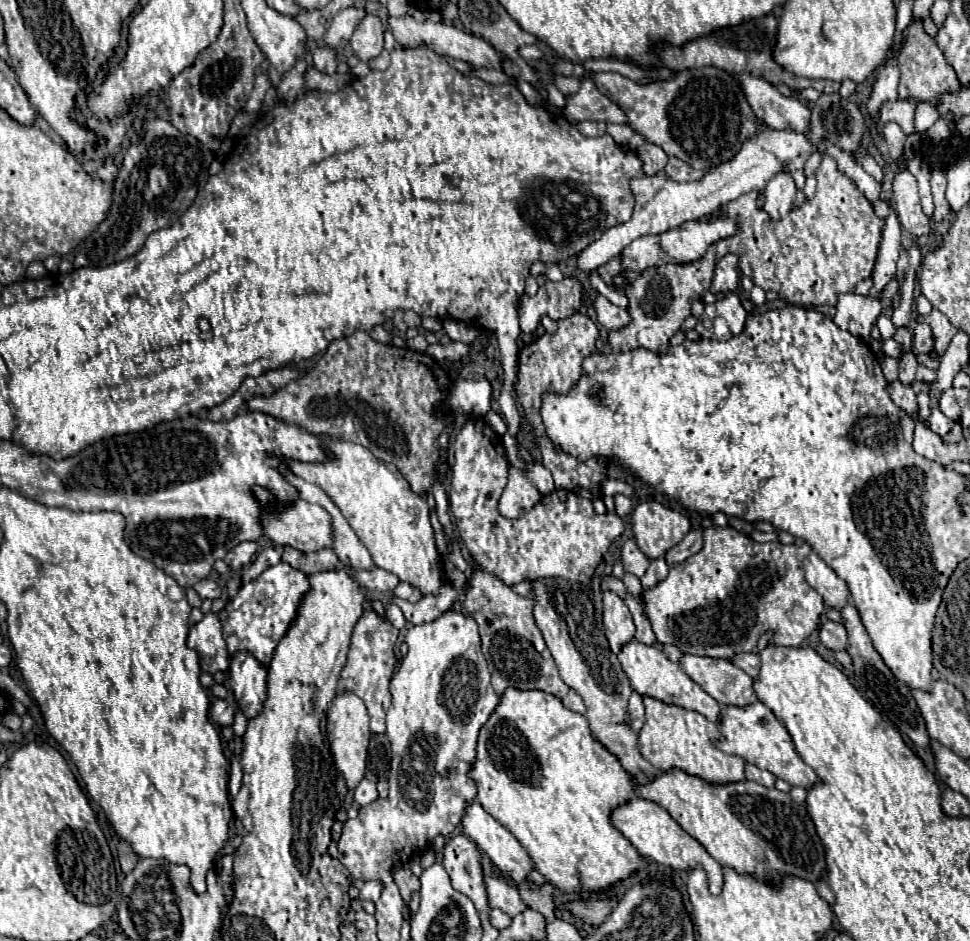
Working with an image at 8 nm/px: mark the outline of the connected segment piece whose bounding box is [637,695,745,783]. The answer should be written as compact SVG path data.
M643 695L643 705L645 705L645 723L637 735L637 749L639 753L643 753L641 743L649 743L649 751L645 751L643 755L653 767L661 771L669 771L677 767L709 783L733 783L745 779L743 775L745 761L737 755L727 755L713 745L713 739L721 737L715 723L707 721L697 711L687 711L679 705L667 705L647 695Z

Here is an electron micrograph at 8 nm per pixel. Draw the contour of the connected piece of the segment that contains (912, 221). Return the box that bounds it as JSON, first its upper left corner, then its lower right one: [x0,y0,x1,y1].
[893,171,929,237]

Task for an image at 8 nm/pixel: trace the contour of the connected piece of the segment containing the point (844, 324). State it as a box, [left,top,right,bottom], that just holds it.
[833,277,899,343]

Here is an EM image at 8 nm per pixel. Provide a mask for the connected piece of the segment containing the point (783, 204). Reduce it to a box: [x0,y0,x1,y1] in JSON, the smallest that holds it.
[763,173,795,219]

